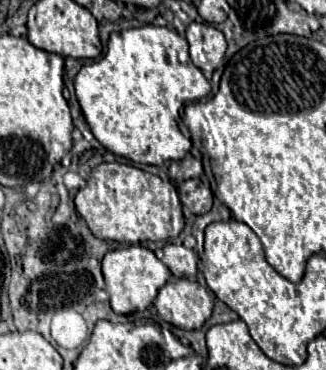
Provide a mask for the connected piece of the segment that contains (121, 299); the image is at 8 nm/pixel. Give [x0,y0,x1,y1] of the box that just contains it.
[101,244,171,315]

